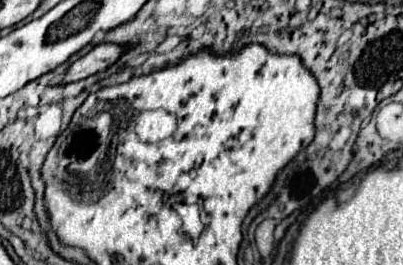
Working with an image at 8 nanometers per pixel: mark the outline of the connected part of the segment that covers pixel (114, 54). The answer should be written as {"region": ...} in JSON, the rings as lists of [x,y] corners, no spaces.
{"region":[[[100,43],[96,45],[90,53],[86,53],[84,57],[80,57],[78,61],[74,61],[62,79],[62,85],[72,83],[72,81],[80,81],[86,79],[102,69],[106,69],[108,65],[112,65],[120,55],[124,53],[124,47],[120,45],[112,45],[112,43]]]}

